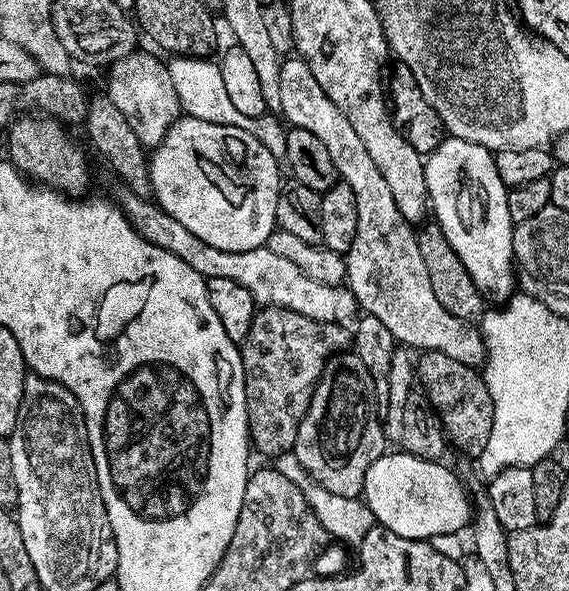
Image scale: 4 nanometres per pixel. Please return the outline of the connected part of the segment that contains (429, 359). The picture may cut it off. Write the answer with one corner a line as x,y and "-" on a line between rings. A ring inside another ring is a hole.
422,352
416,360
416,380
436,410
453,451
455,448
471,458
481,456
484,446
488,446
488,434
492,434
494,417
492,394
488,394
481,371
469,368
464,362
456,362
456,358
448,358
448,354

